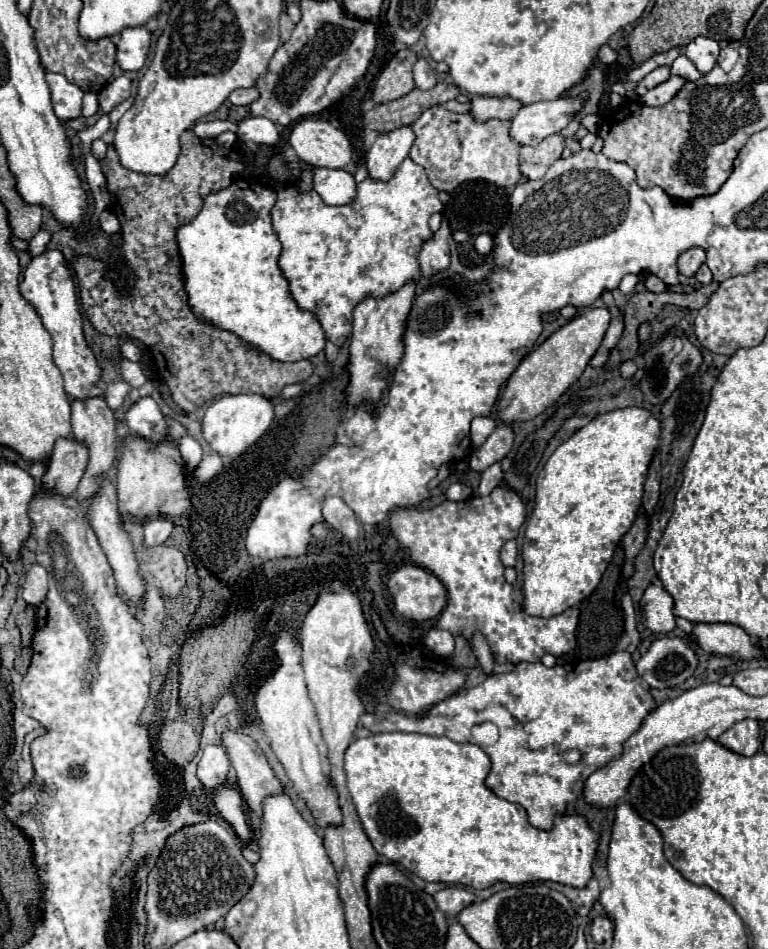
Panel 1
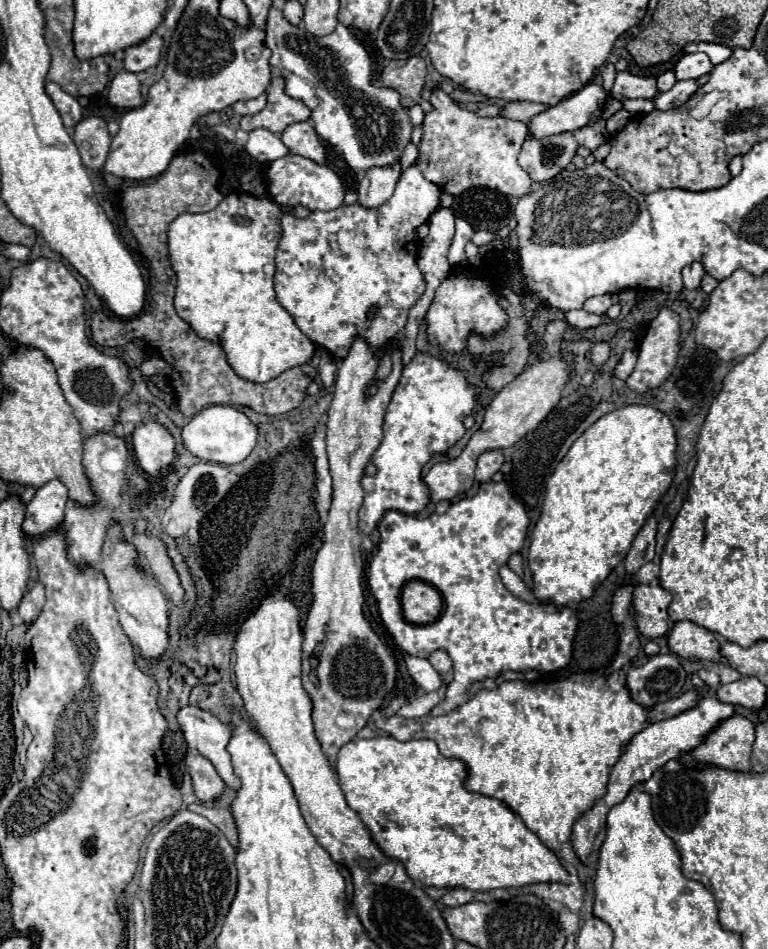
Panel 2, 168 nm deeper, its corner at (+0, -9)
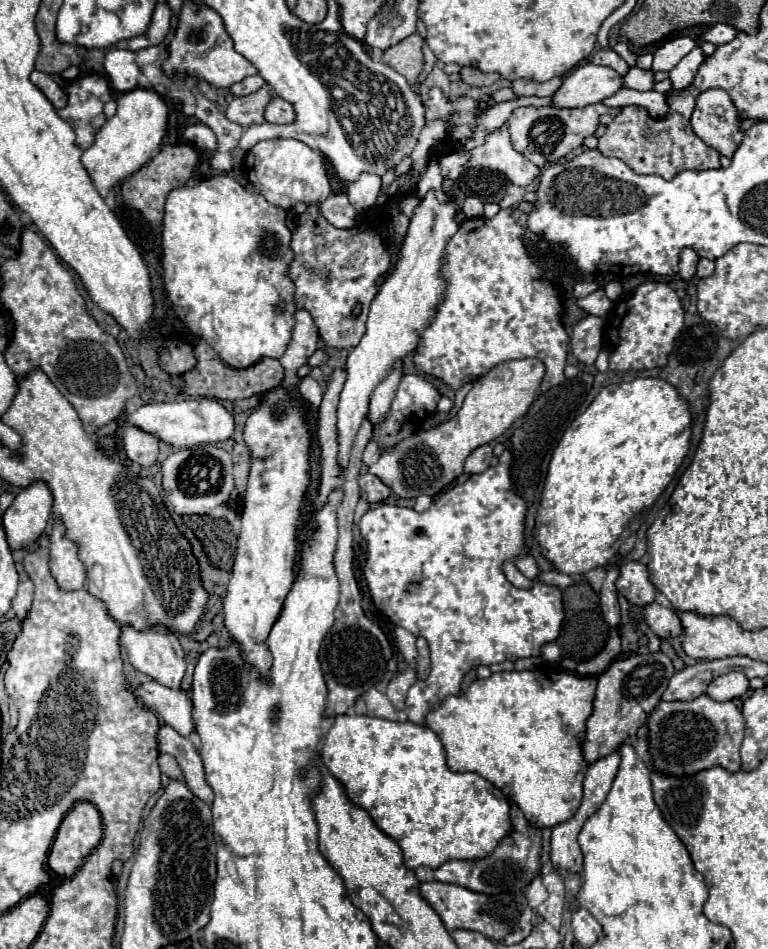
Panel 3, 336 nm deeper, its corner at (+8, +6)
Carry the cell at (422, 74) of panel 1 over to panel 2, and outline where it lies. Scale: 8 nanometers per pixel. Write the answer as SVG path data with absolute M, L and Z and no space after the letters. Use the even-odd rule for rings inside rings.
M442 89L430 95L432 111L424 117L424 137L420 145L418 167L424 177L442 191L460 195L470 187L498 189L504 195L524 197L532 191L532 179L518 165L520 147L528 135L528 125L504 117L480 117L460 107Z

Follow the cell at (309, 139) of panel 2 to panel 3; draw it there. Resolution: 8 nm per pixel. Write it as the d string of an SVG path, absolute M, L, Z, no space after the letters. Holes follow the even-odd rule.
M274 98L266 108L266 120L272 124L292 124L296 120L294 106L282 98Z

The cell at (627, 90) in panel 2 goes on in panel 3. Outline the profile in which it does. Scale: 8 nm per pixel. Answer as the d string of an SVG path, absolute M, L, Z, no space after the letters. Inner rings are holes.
M610 48L610 50L598 50L594 56L592 56L592 62L598 64L598 66L608 66L612 70L616 70L620 76L626 76L630 66Z

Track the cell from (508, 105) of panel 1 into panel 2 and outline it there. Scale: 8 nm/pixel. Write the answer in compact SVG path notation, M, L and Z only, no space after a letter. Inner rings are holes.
M514 101L502 107L502 117L514 119L514 121L524 121L528 123L532 117L536 117L538 113L546 111L548 107L544 107L544 103L528 103L528 101Z

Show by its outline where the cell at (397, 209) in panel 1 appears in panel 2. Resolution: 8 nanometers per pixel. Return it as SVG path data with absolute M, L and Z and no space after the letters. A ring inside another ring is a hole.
M408 167L404 171L404 175L400 177L398 185L396 185L396 191L394 195L380 207L380 209L364 209L360 207L358 203L350 205L350 207L340 207L340 209L334 209L334 211L312 211L306 219L298 219L294 217L292 213L284 213L282 215L282 239L280 239L280 245L278 245L278 253L276 253L276 275L274 275L274 285L276 285L276 297L278 297L278 303L294 317L294 323L298 325L298 329L310 337L310 341L314 341L316 345L324 347L330 351L330 355L334 359L344 359L352 347L352 341L354 339L364 339L370 347L370 351L378 351L380 347L384 347L388 343L388 339L396 337L402 329L404 329L404 323L408 319L408 311L416 305L416 301L422 297L424 289L426 289L426 281L424 281L424 275L420 273L418 265L416 265L416 251L418 251L418 235L416 235L416 229L428 221L428 217L438 209L438 203L440 203L440 187L436 187L432 181L426 181L422 171L418 167ZM368 313L374 313L372 319L368 317Z

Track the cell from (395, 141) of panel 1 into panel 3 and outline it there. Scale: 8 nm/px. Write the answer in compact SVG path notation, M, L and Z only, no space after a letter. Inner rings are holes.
M370 172L360 174L360 178L352 184L348 184L348 198L350 204L358 210L358 212L366 212L372 208L372 204L376 202L376 196L382 188L382 178Z

